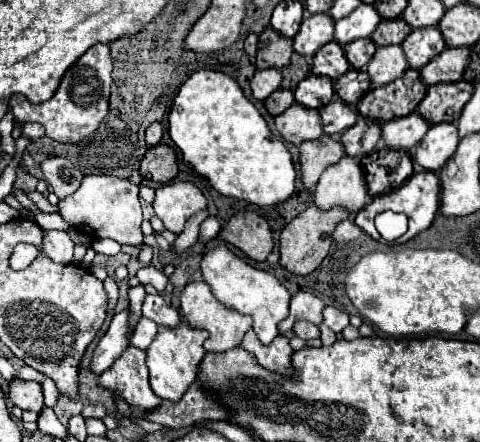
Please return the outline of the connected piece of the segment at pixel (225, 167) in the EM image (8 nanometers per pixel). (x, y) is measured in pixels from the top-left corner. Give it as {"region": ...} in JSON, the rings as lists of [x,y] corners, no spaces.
{"region":[[[209,68],[197,70],[197,72],[179,88],[179,92],[177,92],[175,100],[173,100],[171,112],[169,112],[169,136],[171,136],[171,140],[179,146],[179,150],[183,152],[183,160],[185,160],[187,164],[191,164],[193,170],[195,170],[199,176],[207,178],[209,184],[211,184],[219,194],[223,194],[223,196],[237,198],[237,200],[245,200],[245,202],[251,202],[251,204],[257,204],[257,206],[271,206],[271,204],[279,204],[279,202],[287,200],[287,198],[293,194],[293,190],[295,190],[295,166],[293,166],[293,162],[291,162],[289,150],[285,148],[285,144],[283,144],[281,140],[271,140],[271,132],[269,132],[267,122],[263,120],[263,116],[261,116],[261,114],[257,112],[257,108],[245,98],[245,94],[243,94],[243,90],[239,88],[239,84],[237,84],[231,76],[227,76],[227,74],[219,72],[219,70],[209,70]]]}

